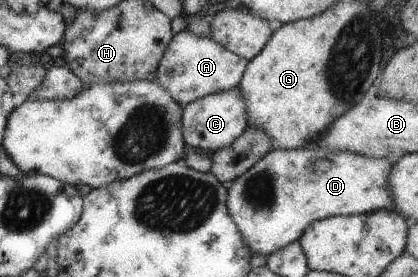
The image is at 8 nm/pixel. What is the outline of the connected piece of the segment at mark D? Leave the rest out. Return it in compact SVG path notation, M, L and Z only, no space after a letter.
M320 147L273 149L227 185L227 211L252 254L267 257L272 251L301 239L304 229L316 220L393 210L392 191L388 187L388 175L392 167L394 163L389 158L369 158L349 151L326 151Z

